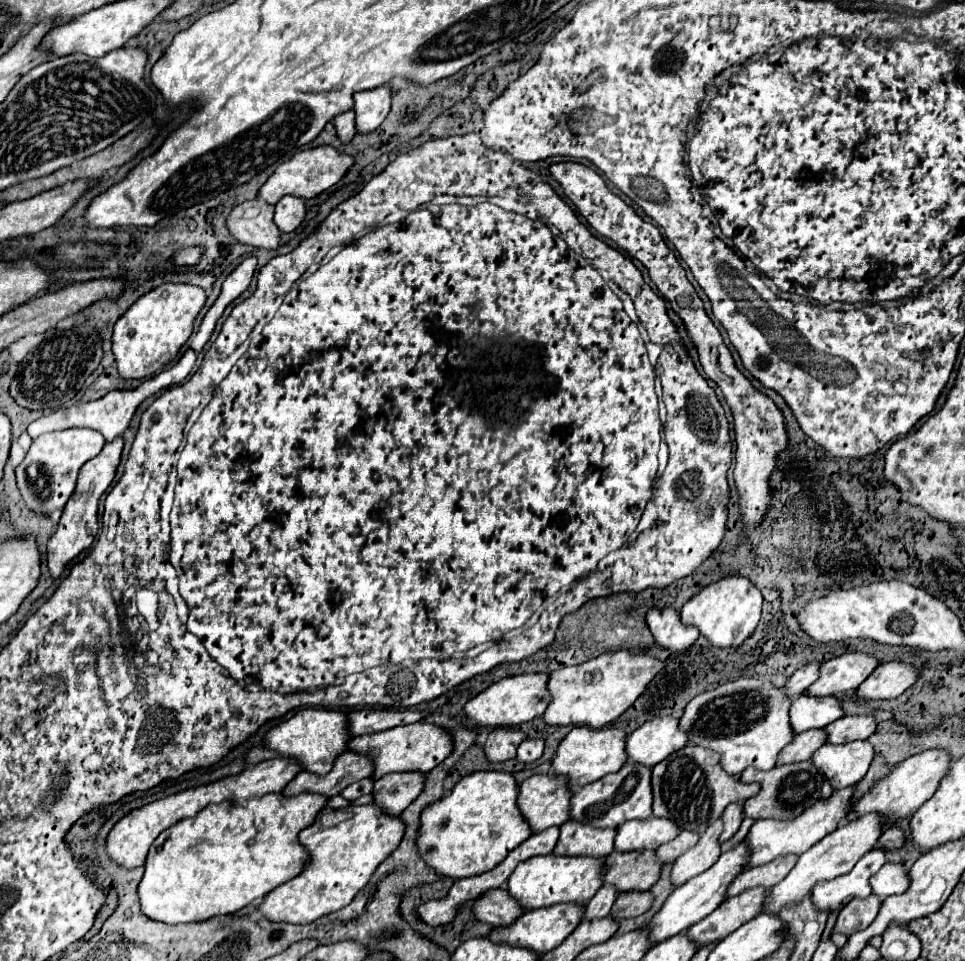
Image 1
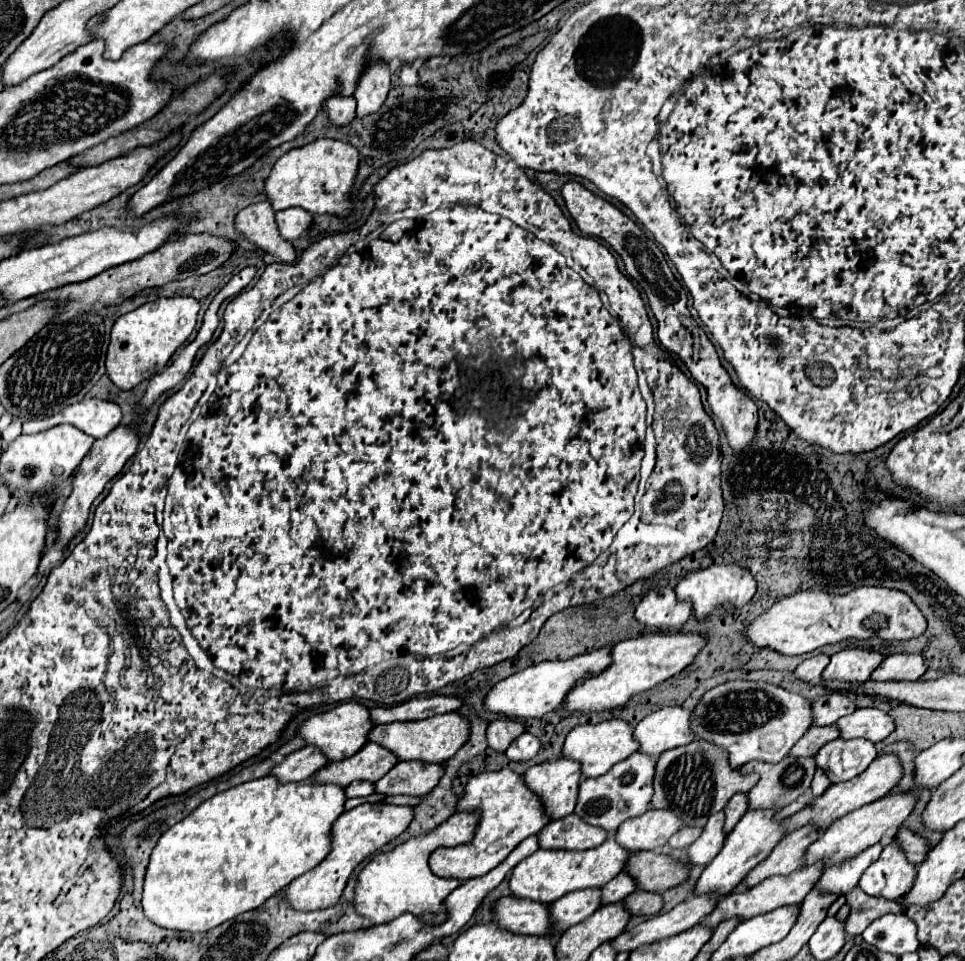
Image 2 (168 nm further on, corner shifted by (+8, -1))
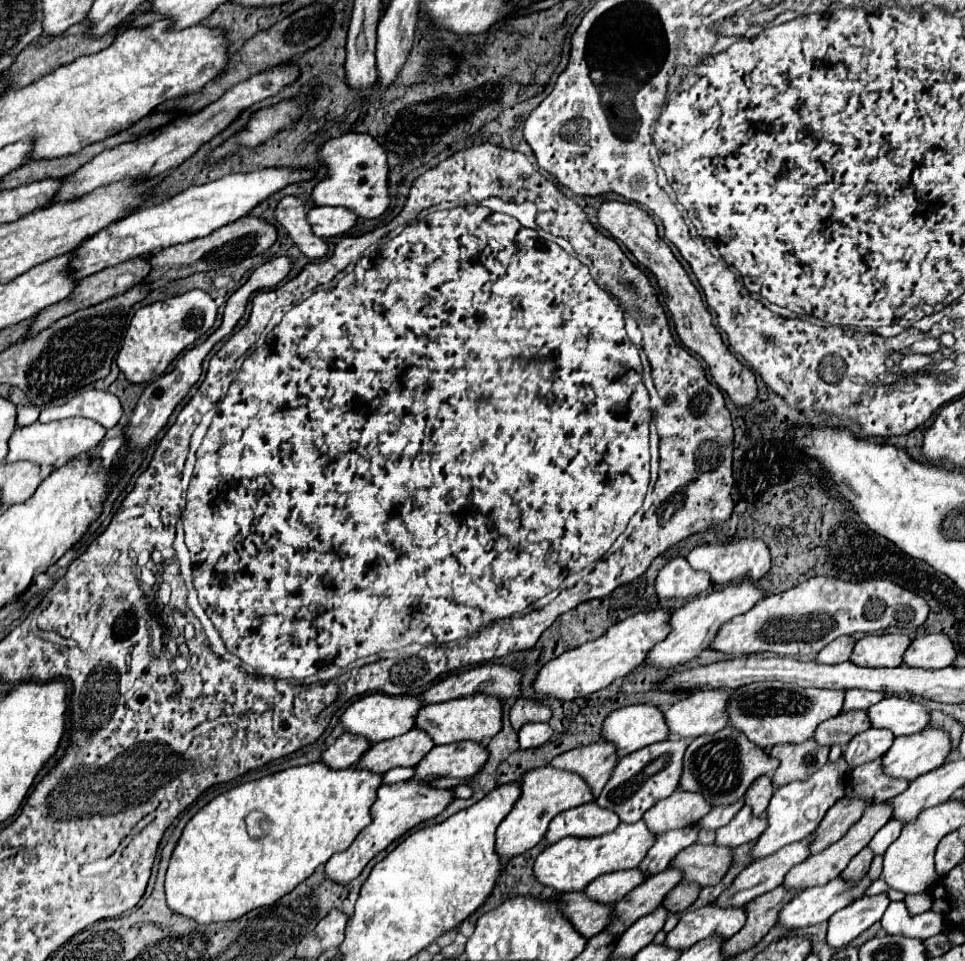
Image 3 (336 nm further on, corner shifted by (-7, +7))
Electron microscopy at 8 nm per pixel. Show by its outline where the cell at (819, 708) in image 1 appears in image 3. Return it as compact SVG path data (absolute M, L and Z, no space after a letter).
M849 689L849 691L845 691L843 711L849 711L849 709L869 709L871 705L875 705L883 697L885 697L885 693L863 691L863 689Z

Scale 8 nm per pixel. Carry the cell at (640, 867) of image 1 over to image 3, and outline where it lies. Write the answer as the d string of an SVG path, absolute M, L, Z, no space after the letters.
M695 843L683 849L671 867L679 867L683 871L683 879L705 885L717 885L733 863L733 849L719 845L701 845Z

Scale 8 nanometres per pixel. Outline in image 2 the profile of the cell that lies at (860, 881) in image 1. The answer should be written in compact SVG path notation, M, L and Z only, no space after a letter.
M880 843L868 847L864 853L848 859L840 867L832 867L832 869L824 871L822 877L814 883L814 889L820 889L822 893L846 895L848 891L852 891L858 885L862 873L880 857L880 853L882 853Z

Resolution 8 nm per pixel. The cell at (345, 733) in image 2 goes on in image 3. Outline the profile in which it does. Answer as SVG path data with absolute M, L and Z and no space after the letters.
M371 693L363 695L355 703L351 703L345 713L341 715L341 725L355 735L363 735L373 743L393 739L397 735L407 733L415 725L415 717L423 703L419 701L419 695L385 695L385 693Z

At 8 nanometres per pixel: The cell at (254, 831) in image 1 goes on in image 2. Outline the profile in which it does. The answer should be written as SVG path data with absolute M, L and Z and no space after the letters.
M274 777L254 779L206 799L188 817L172 825L158 839L144 877L144 915L164 929L200 933L260 907L268 897L284 889L292 879L314 869L330 851L330 827L344 811L344 789L332 783L318 785L278 783Z

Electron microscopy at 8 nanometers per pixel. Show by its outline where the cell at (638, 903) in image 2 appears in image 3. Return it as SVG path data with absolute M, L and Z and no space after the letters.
M679 883L663 901L663 907L669 911L669 913L681 913L685 911L689 905L695 903L695 899L699 897L699 891L701 887L699 885L693 885L693 883Z

